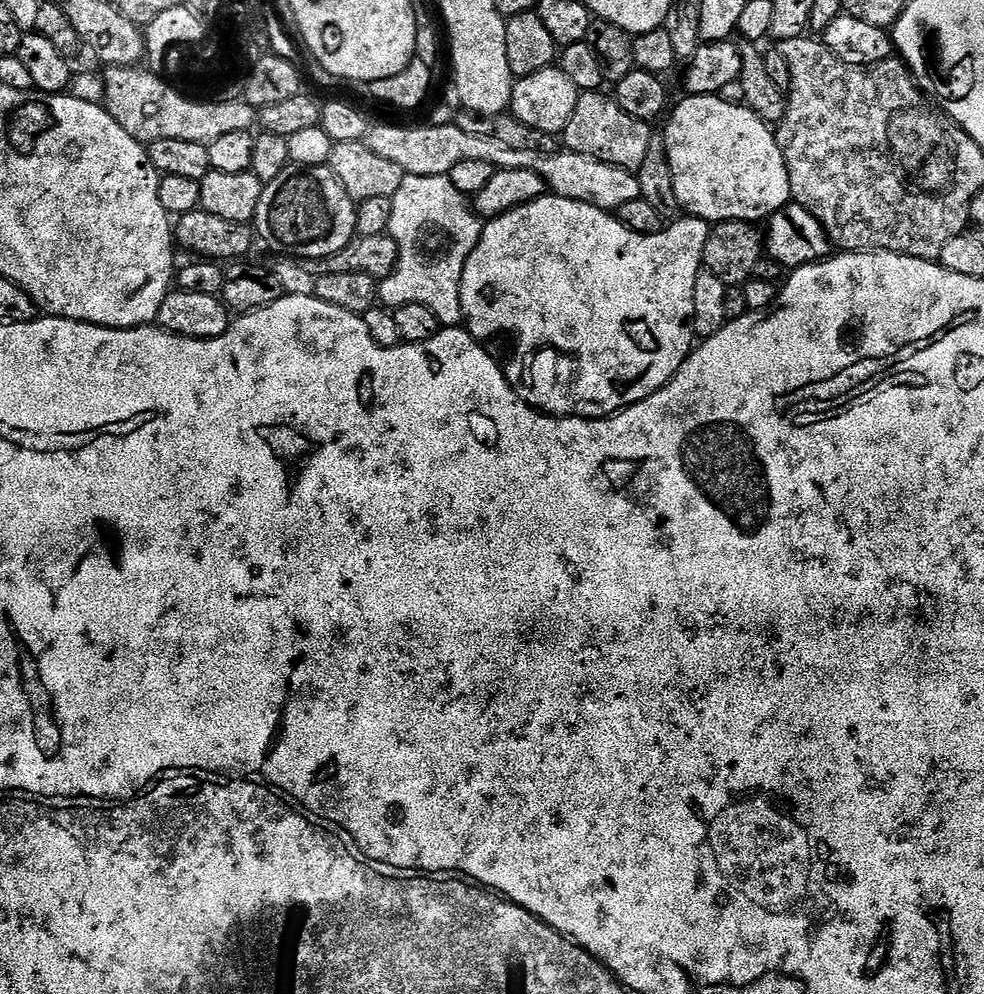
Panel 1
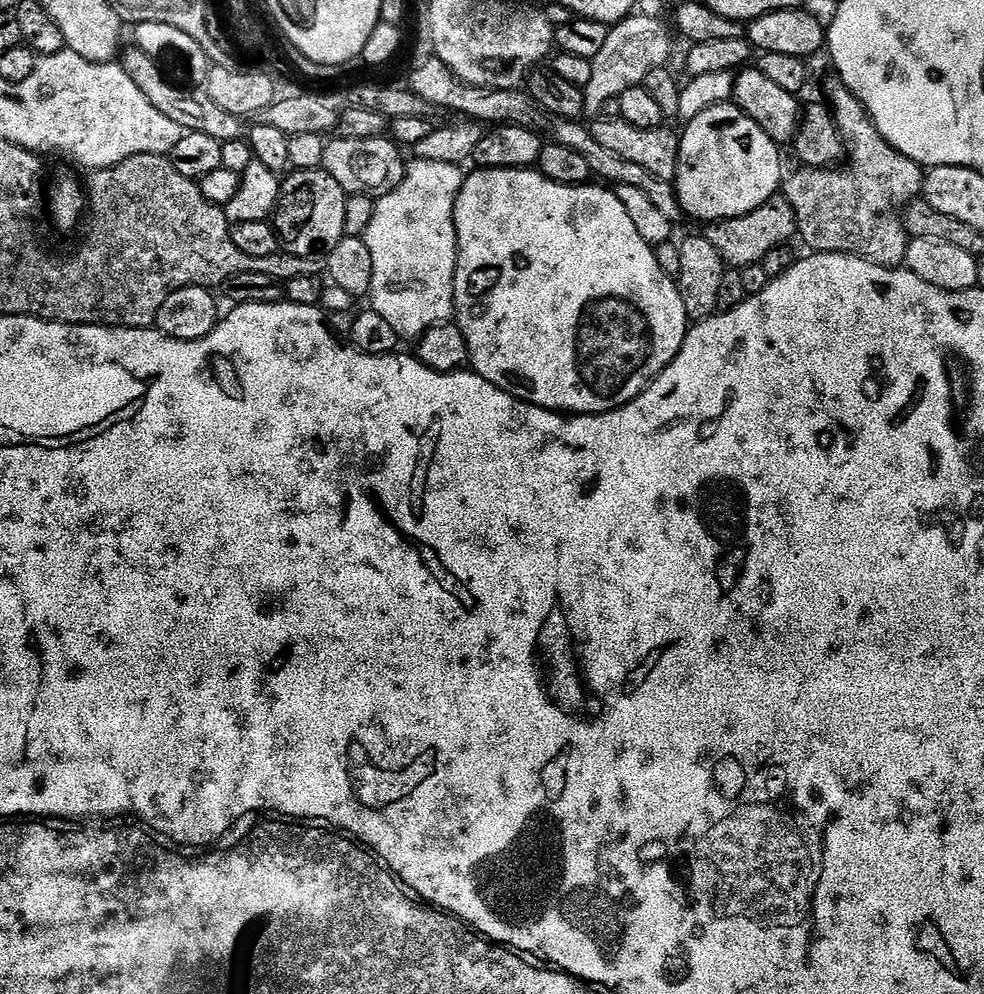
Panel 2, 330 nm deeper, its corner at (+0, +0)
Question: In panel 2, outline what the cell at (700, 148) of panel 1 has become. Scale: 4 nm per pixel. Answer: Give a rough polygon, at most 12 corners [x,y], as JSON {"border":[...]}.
{"border":[[735,103],[679,133],[685,217],[738,218],[781,191],[781,145]]}

